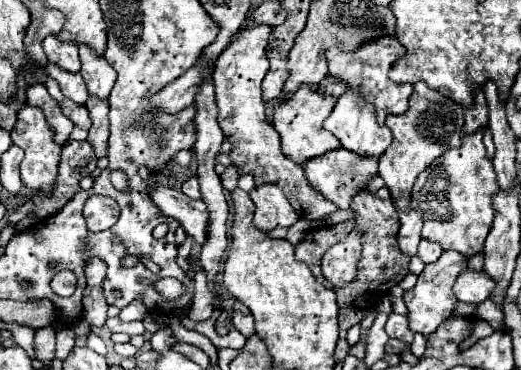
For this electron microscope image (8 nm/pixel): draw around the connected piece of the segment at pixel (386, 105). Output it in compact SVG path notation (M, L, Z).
M381 37L377 41L365 43L361 47L357 47L355 51L343 53L337 47L331 47L325 57L329 63L329 77L333 77L335 81L343 81L349 85L349 89L361 93L373 107L375 107L375 115L377 115L377 123L383 125L387 115L399 115L407 111L409 105L409 97L413 93L413 85L405 83L405 85L397 85L395 81L389 79L389 69L391 65L401 59L405 55L405 47L399 43L397 37Z

